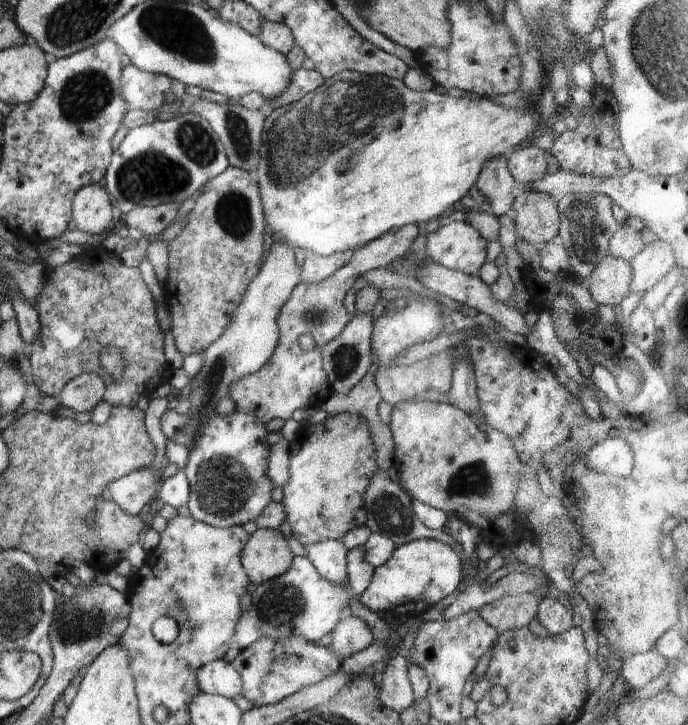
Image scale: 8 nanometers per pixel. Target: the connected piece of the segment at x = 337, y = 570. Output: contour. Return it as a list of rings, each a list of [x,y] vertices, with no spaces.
[[[328,539],[304,545],[305,555],[314,568],[329,581],[346,584],[348,550],[336,539]]]

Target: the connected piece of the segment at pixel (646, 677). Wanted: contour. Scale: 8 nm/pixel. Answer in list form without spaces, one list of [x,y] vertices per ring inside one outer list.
[[[656,649],[634,653],[623,660],[618,674],[624,677],[626,685],[632,691],[646,686],[648,682],[660,676],[666,670],[667,661]]]

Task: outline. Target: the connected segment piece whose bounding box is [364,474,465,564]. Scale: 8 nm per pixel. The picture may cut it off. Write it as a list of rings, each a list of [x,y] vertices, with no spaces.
[[[382,474],[372,477],[364,493],[365,526],[368,526],[373,533],[378,533],[388,537],[396,546],[418,539],[436,539],[449,544],[452,549],[459,552],[463,564],[465,559],[461,554],[461,544],[452,538],[449,530],[435,531],[424,526],[418,520],[413,511],[413,501],[407,492],[396,481],[392,481],[388,476]]]

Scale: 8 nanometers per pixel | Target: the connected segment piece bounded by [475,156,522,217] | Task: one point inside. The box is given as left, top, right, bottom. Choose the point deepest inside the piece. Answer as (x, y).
(496, 183)

